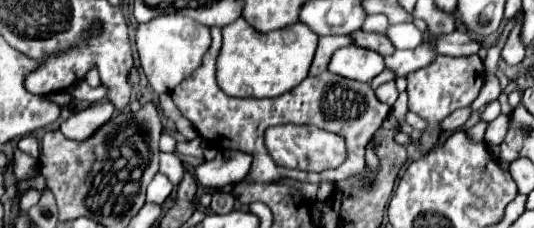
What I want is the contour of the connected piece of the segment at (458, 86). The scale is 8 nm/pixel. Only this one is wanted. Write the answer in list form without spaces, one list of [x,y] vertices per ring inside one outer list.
[[[440,55],[434,63],[428,67],[422,67],[408,77],[408,109],[420,115],[428,125],[420,139],[416,141],[416,147],[420,151],[432,151],[440,141],[440,123],[458,107],[468,107],[480,93],[484,85],[484,63],[478,55],[472,57],[444,57]]]

